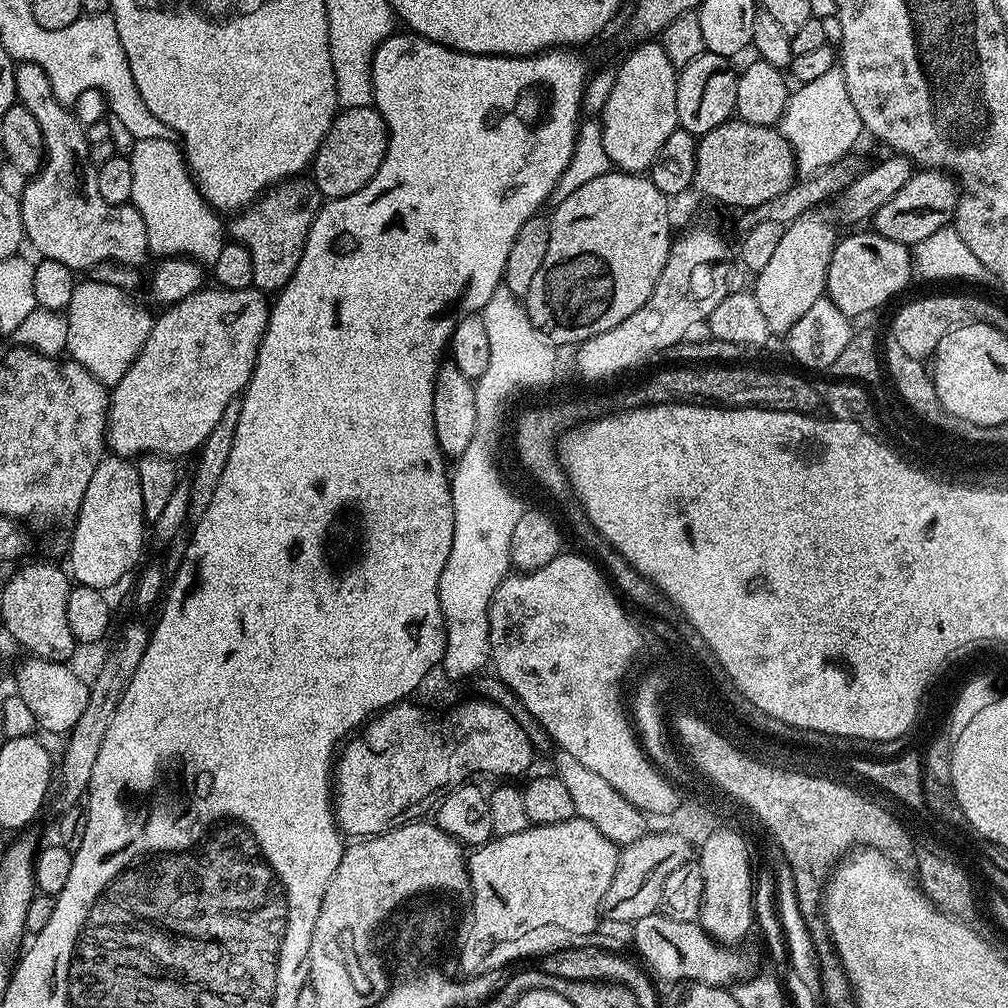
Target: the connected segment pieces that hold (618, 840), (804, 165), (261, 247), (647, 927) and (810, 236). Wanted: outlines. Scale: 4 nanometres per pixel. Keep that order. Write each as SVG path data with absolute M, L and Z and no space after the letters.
M557 751L555 756L554 774L570 793L570 799L574 802L574 810L579 819L594 822L594 826L598 826L598 830L602 830L602 834L606 834L606 838L610 838L610 842L614 842L617 846L638 842L638 838L646 835L650 825L644 821L645 813L626 798L622 798L622 794L618 794L618 790L614 790L614 786L610 786L606 778L601 778L595 770L582 766L582 762L578 762L578 758L573 758L570 754Z
M836 66L826 70L826 74L814 78L814 82L799 85L789 95L778 127L780 133L786 138L786 142L790 142L796 155L796 170L800 174L817 173L832 164L841 163L847 157L844 155L859 142L860 136L862 137L864 132L864 123L858 118L858 110L854 110L854 102L850 102L850 94L846 91L846 78Z
M301 174L299 176L294 176L289 179L282 180L279 184L271 185L271 187L269 187L267 191L263 193L262 201L263 200L264 204L260 204L261 202L253 202L249 204L247 208L235 213L235 215L231 217L232 232L230 228L230 236L231 239L235 241L235 243L241 244L241 246L247 248L250 254L250 258L253 260L253 282L251 287L259 288L260 291L265 294L276 294L286 287L286 285L290 282L290 278L294 278L294 270L298 270L298 262L302 262L302 250L306 246L306 238L310 234L310 226L314 222L316 215L320 213L322 197L315 182L313 182L307 175Z
M663 914L637 920L632 944L640 951L639 959L657 977L660 975L664 980L724 986L729 982L739 981L748 972L748 964L744 961L743 954L736 952L740 950L732 946L721 946L700 927L699 923L674 922L674 918Z
M808 211L793 224L787 225L769 264L755 273L754 295L766 318L766 326L770 326L773 334L787 334L790 326L794 326L794 322L798 322L798 318L802 318L802 314L806 314L806 310L825 295L838 228L831 215L823 216L820 212Z

